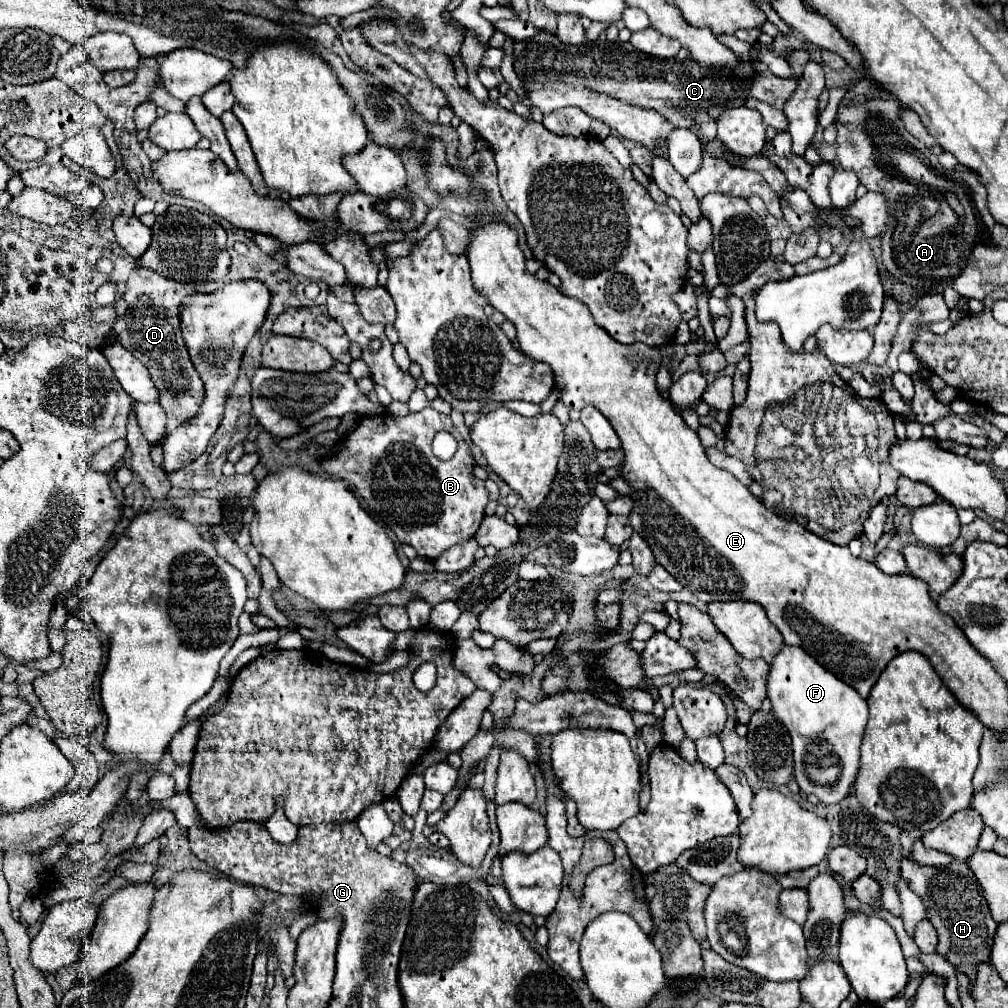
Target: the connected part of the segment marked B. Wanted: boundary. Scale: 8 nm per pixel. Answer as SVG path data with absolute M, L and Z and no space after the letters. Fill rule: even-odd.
M424 408L422 412L408 414L404 418L390 414L362 418L356 430L348 434L348 438L340 440L336 454L322 462L324 472L336 478L346 478L350 482L354 494L360 496L368 508L376 510L376 514L388 524L388 528L396 534L396 538L402 544L410 544L418 552L418 556L430 560L442 554L442 550L446 550L448 546L474 538L478 526L484 520L488 490L484 488L484 480L474 476L472 472L474 466L476 460L464 438L452 426L450 416L440 414L434 408ZM440 430L450 432L458 440L458 450L450 462L442 462L432 454L432 440Z

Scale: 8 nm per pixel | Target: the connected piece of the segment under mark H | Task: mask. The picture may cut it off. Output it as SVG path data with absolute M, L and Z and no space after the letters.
M912 858L902 860L900 874L902 874L902 880L908 884L908 888L914 894L918 894L928 908L926 910L928 920L938 932L936 952L968 976L970 980L968 992L972 992L972 986L976 984L976 972L978 972L976 966L990 962L990 950L992 950L994 934L998 928L998 924L992 920L992 914L988 910L988 904L984 900L984 894L976 876L968 868L968 864L962 860L954 860L954 872L942 872L942 868L920 866Z

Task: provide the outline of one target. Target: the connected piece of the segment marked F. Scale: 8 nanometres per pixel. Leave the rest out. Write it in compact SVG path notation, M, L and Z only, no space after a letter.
M784 646L784 650L776 654L768 674L768 696L772 700L776 718L780 718L790 732L794 748L794 780L798 782L800 790L804 794L818 796L822 804L838 804L848 796L860 770L860 744L868 722L866 700L860 698L860 694L856 694L856 690L852 690L848 684L824 670L798 646Z

